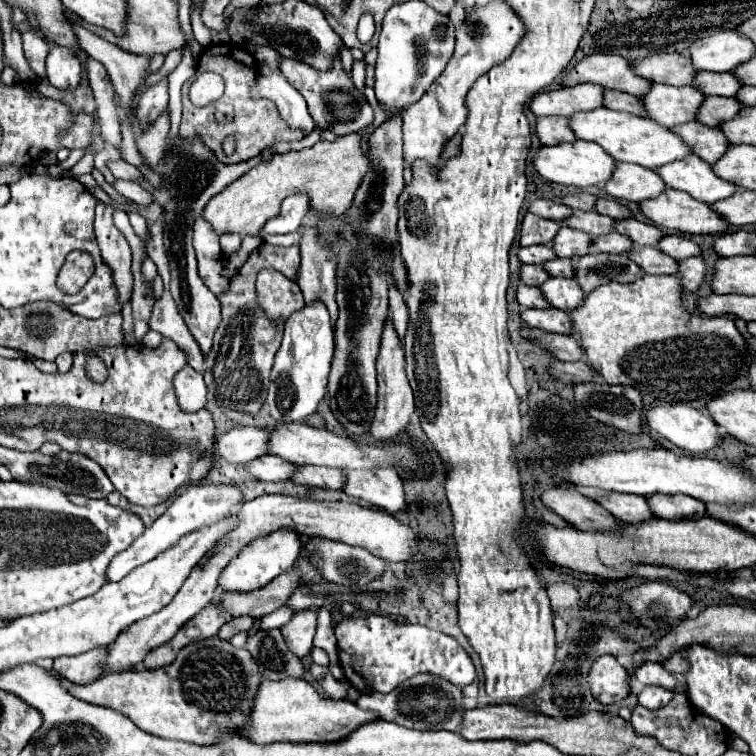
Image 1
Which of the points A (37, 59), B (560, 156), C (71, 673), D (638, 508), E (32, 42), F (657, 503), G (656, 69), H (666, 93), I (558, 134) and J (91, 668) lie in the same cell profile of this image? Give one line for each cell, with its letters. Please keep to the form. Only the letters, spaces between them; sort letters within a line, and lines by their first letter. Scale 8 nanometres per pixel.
A E
B
C J
D
F
G
H
I

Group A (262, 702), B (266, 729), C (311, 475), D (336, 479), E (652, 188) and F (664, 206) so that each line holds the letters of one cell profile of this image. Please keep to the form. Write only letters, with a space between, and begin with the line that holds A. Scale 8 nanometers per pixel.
A B
C D
E
F

